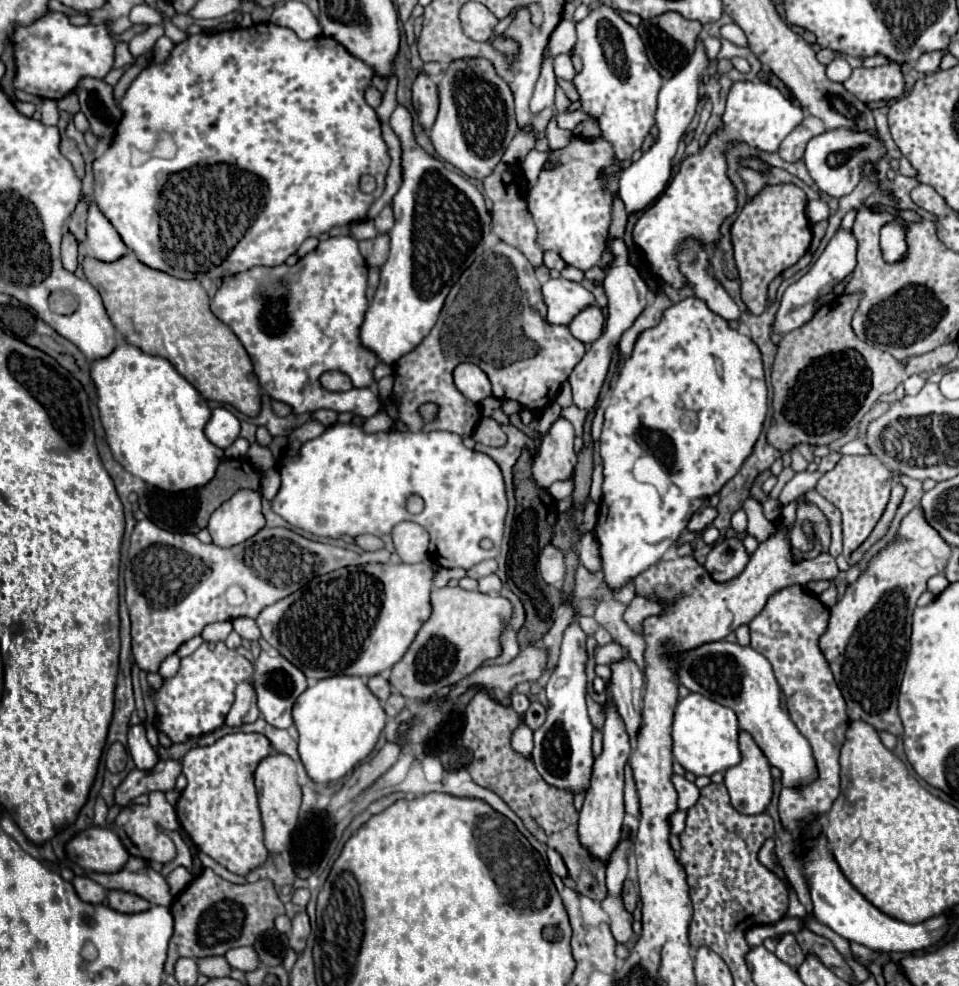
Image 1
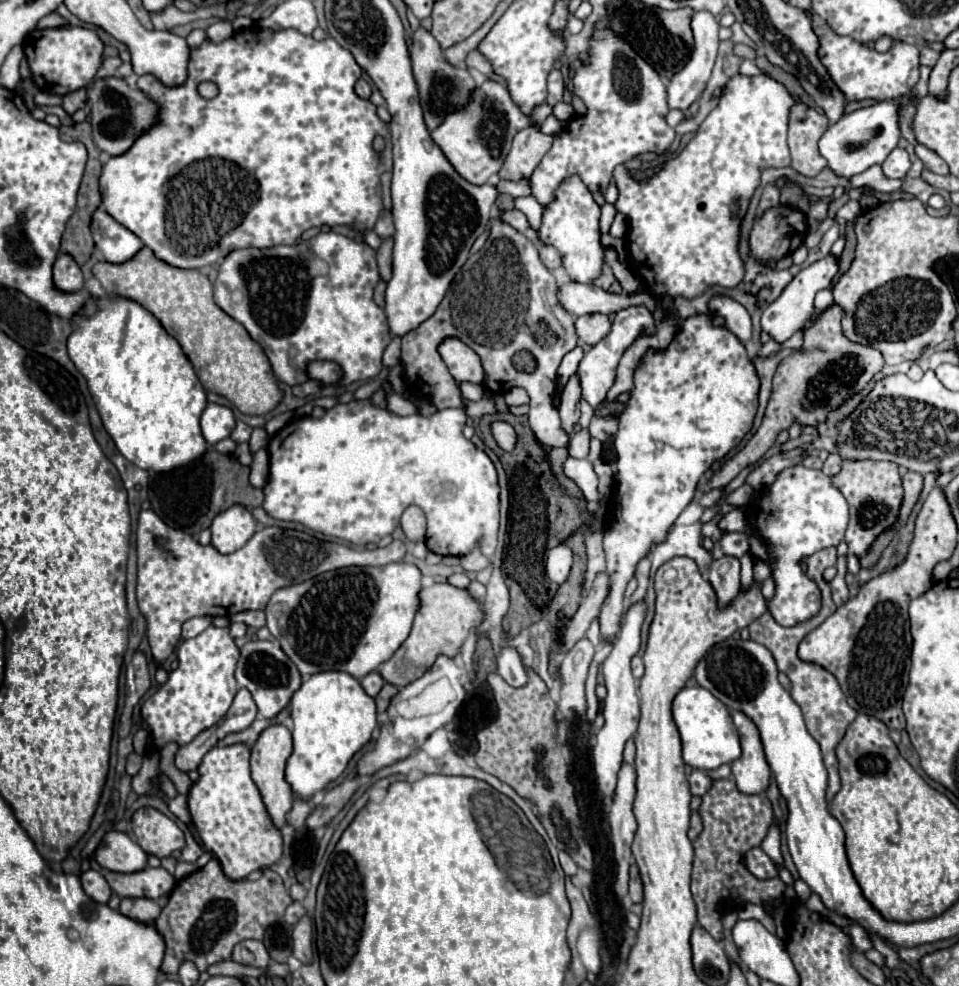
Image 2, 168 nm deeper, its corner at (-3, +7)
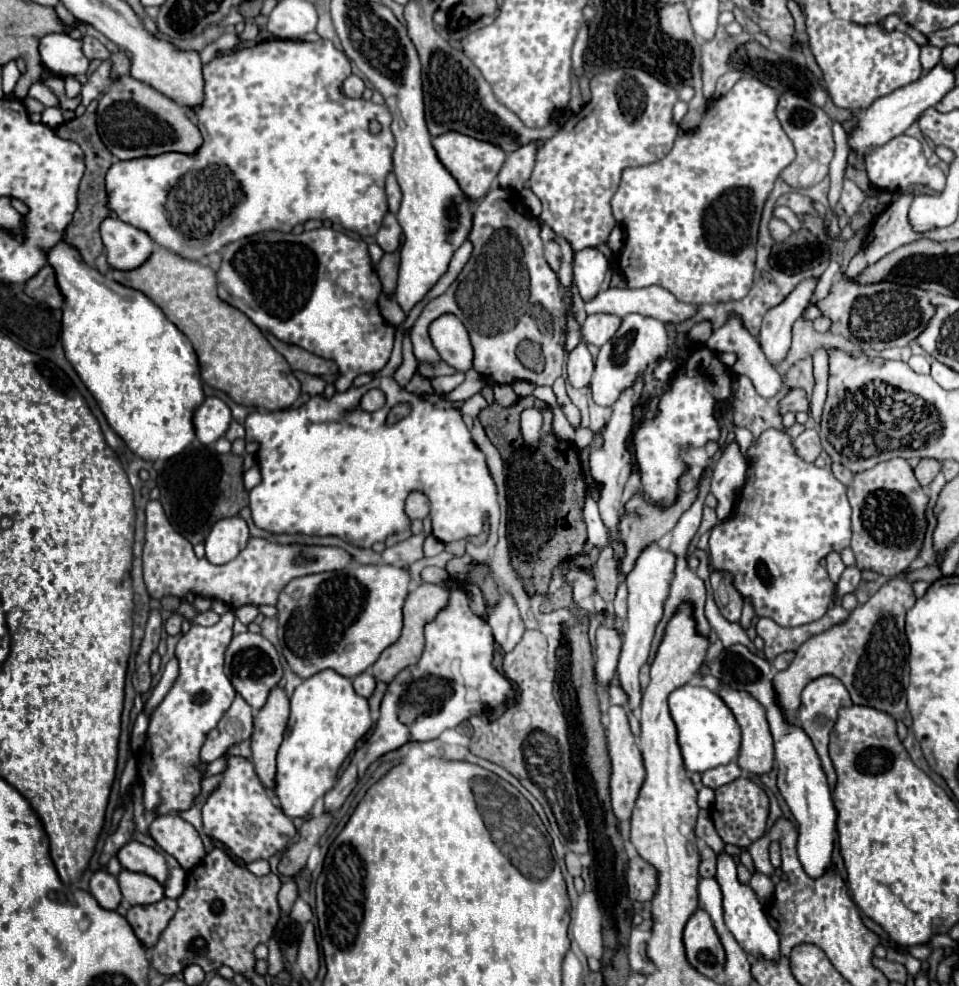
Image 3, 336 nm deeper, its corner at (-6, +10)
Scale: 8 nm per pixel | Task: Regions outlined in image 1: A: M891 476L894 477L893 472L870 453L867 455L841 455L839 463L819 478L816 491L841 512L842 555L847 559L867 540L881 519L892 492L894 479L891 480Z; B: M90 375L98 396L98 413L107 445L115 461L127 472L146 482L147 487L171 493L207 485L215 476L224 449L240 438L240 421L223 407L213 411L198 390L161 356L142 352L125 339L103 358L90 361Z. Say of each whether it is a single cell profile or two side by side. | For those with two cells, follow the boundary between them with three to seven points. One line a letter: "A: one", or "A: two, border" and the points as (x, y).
A: one
B: two, border (212, 411), (203, 426), (203, 432), (212, 443), (223, 449)

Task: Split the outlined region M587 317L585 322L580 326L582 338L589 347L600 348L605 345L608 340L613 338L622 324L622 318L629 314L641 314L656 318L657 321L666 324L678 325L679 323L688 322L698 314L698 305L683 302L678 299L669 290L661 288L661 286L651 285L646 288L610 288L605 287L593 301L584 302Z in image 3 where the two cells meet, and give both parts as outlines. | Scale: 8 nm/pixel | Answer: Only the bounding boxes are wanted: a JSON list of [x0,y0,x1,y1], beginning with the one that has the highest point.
[[584,285,698,325],[580,314,622,348]]

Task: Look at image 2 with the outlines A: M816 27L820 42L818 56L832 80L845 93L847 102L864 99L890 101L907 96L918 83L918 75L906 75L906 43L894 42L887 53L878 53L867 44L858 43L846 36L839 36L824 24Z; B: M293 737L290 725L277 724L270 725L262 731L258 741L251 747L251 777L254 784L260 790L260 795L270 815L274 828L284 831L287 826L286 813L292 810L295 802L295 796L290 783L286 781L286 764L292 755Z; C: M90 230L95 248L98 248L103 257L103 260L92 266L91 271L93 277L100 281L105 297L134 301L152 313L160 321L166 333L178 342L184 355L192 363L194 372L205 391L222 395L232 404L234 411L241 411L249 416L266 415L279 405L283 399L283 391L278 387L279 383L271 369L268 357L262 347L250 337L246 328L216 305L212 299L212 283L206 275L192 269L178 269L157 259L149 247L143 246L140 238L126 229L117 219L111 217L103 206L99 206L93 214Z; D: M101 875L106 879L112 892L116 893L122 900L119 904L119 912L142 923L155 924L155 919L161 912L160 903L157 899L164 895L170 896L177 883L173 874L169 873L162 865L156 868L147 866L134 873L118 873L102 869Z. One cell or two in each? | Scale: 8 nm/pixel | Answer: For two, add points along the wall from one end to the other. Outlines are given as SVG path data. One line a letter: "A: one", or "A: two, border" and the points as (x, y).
A: one
B: one
C: two, border (142, 245), (131, 257), (122, 262), (103, 260)
D: two, border (121, 898), (126, 896), (146, 896), (156, 900)

